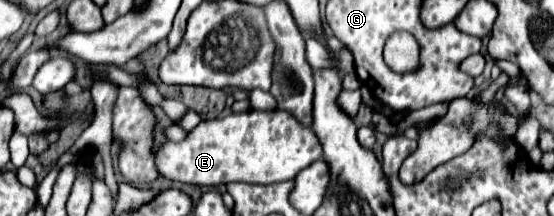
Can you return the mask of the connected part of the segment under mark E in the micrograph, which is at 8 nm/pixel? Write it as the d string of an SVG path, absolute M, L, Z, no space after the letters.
M249 109L233 113L225 119L201 121L181 143L169 141L157 151L157 169L163 177L197 183L197 185L225 185L231 181L243 183L281 183L317 161L323 147L313 129L299 123L289 111L257 111Z

